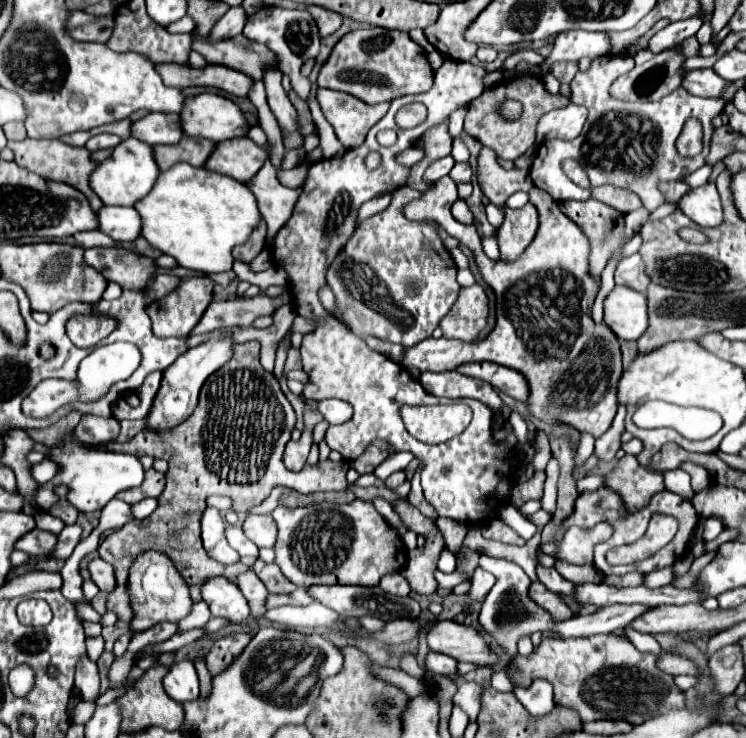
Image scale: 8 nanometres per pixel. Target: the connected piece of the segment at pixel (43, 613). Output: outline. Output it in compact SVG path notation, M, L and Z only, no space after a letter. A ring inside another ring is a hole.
M23 599L17 605L16 612L23 625L39 627L39 625L47 625L51 621L51 609L41 599Z

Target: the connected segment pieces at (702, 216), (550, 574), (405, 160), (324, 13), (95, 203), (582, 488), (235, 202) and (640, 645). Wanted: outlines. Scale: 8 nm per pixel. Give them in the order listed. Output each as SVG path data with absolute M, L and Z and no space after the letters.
M705 183L697 189L689 189L677 205L699 227L717 227L723 221L721 201L715 183Z
M537 565L537 579L539 579L549 591L559 593L559 595L569 597L569 599L575 601L575 589L573 589L573 583L567 581L567 579L563 579L553 567L547 569L547 567L543 567L543 565Z
M409 147L409 149L401 151L401 153L397 153L395 161L397 161L397 163L401 163L401 165L411 167L411 165L415 165L417 161L421 161L421 159L423 159L423 155L425 155L425 153L423 153L421 149L417 149L417 147Z
M307 5L307 11L313 15L313 19L315 19L317 27L319 27L321 37L327 37L327 35L331 35L333 31L337 31L339 25L341 25L341 21L343 21L341 15L337 15L335 11L329 11L329 9L325 9L325 7Z
M29 137L23 141L9 141L9 147L15 153L15 163L21 165L23 169L33 171L39 177L45 177L47 181L61 181L61 183L73 185L75 189L85 193L85 197L87 197L87 201L95 213L103 207L101 199L89 187L89 175L97 167L97 163L91 163L89 151L85 147L71 147L59 139L47 141L47 139L29 139Z
M597 473L585 475L585 477L581 477L581 479L577 481L577 491L579 491L579 493L595 491L597 487L601 487L601 483L603 483L603 475L597 475Z
M189 163L163 171L151 193L133 207L141 213L141 235L151 247L175 257L181 267L205 273L229 271L231 249L245 243L261 221L255 195L243 183Z
M625 627L625 635L629 637L629 641L639 649L639 651L651 651L651 653L661 653L659 643L655 641L653 635L645 635L645 633L637 633L631 627Z

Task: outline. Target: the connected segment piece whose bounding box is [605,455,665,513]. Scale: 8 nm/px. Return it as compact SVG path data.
M625 455L617 461L615 469L605 475L605 487L619 493L625 509L635 513L637 509L643 509L643 505L647 505L665 485L659 471L641 467L633 455Z

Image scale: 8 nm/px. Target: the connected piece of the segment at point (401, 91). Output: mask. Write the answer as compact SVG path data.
M383 27L355 29L345 33L319 69L319 87L351 93L371 105L393 101L409 93L423 93L429 91L431 85L433 69L427 63L425 51L409 37L409 33Z

